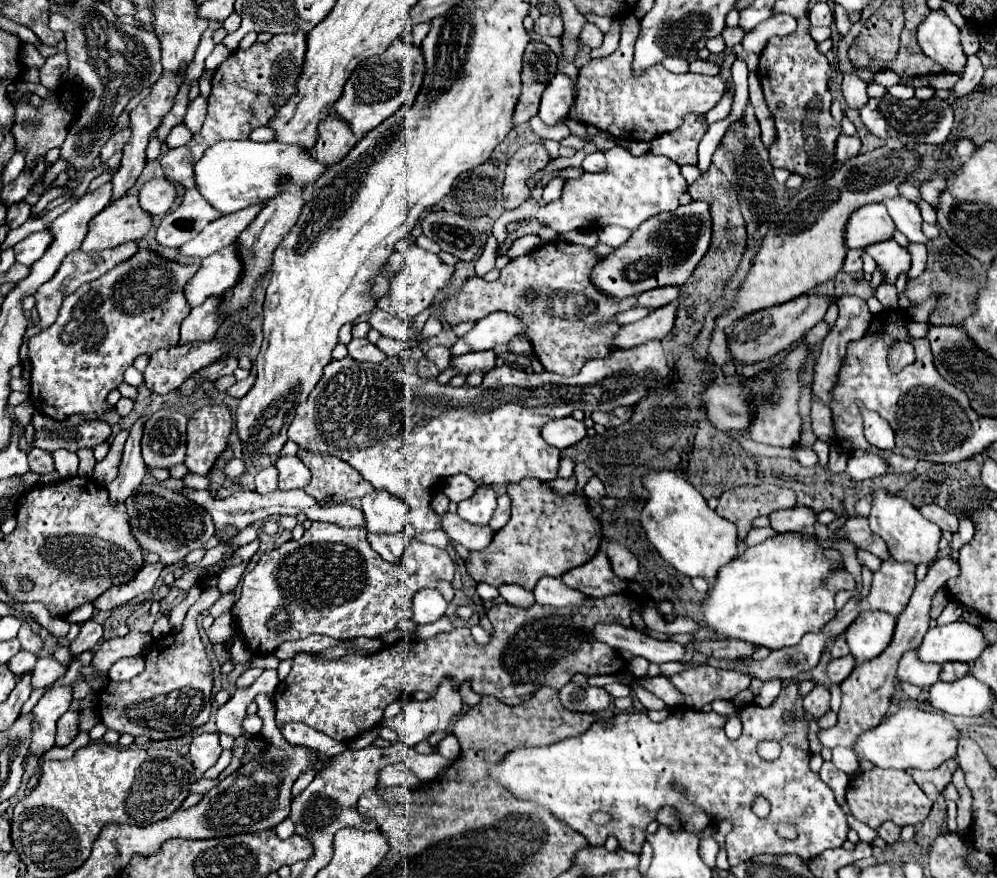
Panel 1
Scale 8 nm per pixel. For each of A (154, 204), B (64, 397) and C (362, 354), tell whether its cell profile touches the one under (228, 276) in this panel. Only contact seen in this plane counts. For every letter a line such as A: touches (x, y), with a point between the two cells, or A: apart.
A: apart
B: touches (186, 286)
C: apart

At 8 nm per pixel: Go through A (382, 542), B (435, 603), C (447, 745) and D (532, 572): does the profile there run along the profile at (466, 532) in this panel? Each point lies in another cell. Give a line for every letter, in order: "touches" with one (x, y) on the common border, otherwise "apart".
A: apart
B: apart
C: apart
D: touches (486, 546)

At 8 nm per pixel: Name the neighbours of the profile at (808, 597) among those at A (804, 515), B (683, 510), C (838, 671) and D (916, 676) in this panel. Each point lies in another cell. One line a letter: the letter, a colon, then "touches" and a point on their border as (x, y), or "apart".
A: touches (797, 532)
B: touches (721, 567)
C: apart
D: apart

